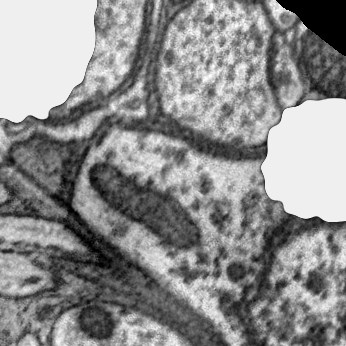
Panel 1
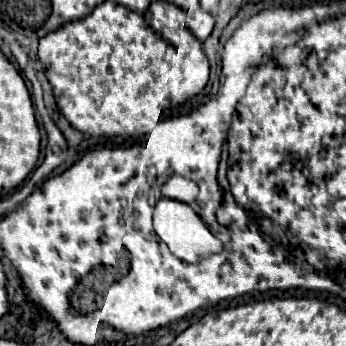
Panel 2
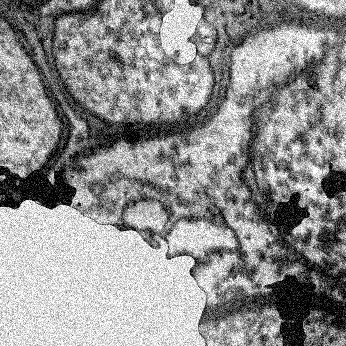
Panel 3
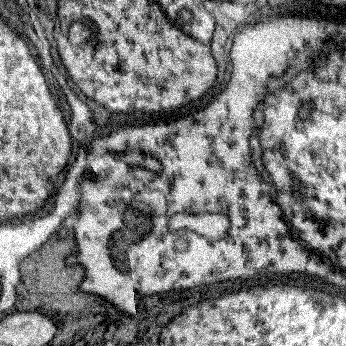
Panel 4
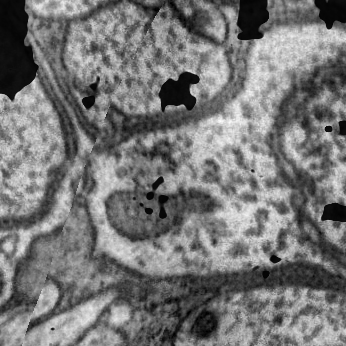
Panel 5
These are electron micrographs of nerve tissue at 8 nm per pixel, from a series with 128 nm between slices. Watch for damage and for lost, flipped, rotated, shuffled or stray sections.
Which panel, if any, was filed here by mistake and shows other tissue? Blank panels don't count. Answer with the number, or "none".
none

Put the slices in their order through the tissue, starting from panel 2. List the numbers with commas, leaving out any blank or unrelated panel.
2, 3, 4, 5, 1

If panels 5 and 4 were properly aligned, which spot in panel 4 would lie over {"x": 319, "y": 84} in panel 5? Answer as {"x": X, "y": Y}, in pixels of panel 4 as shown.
{"x": 310, "y": 83}

